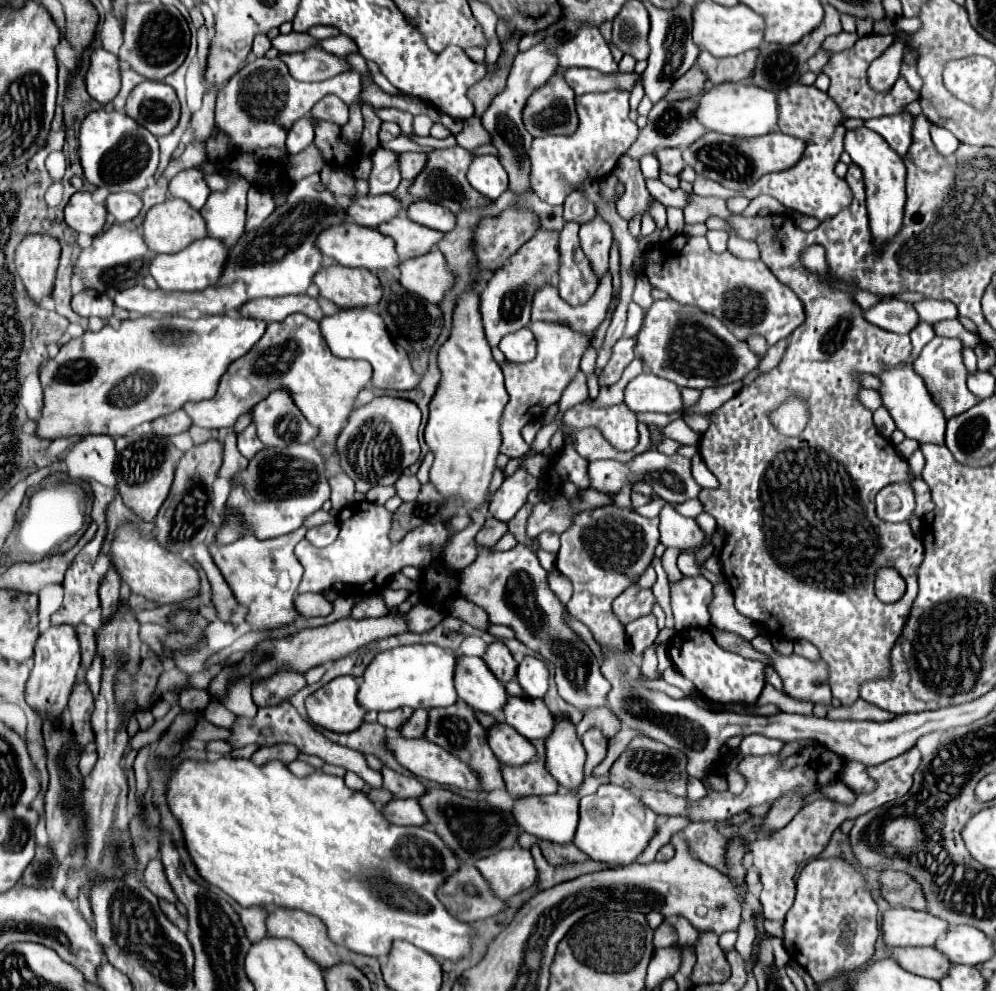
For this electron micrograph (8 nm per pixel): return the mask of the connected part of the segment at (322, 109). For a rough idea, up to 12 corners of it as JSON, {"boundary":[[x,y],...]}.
{"boundary":[[330,94],[314,104],[310,116],[344,126],[348,106]]}

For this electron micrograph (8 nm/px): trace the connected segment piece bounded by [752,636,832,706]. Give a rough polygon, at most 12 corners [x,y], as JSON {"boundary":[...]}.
{"boundary":[[766,636],[752,646],[772,658],[784,692],[832,706],[826,664],[776,654]]}

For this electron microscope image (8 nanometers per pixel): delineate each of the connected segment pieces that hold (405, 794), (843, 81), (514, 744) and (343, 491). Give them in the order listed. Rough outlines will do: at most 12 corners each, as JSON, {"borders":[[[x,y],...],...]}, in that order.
{"borders":[[[384,768],[384,788],[394,798],[420,798],[426,788],[412,776]],[[870,34],[834,54],[822,72],[846,118],[906,114],[918,96],[900,78],[874,92],[866,70],[896,40],[916,66],[910,34]],[[504,722],[490,726],[488,744],[504,764],[524,764],[536,748]],[[344,473],[329,479],[334,510],[354,502],[354,482]]]}

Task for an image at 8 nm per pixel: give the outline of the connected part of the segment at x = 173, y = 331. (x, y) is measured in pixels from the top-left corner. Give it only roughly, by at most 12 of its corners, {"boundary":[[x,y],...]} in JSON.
{"boundary":[[140,316],[40,372],[36,436],[124,436],[216,394],[266,322]]}

